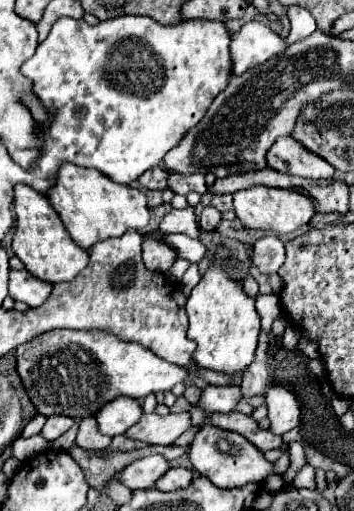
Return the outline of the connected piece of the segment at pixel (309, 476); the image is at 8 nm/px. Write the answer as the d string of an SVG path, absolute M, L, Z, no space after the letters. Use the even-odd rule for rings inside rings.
M306 465L306 467L296 475L292 487L296 487L296 489L300 489L300 487L314 489L314 487L316 487L316 481L314 481L314 479L316 479L316 471L314 471L314 467L312 467L312 465Z

